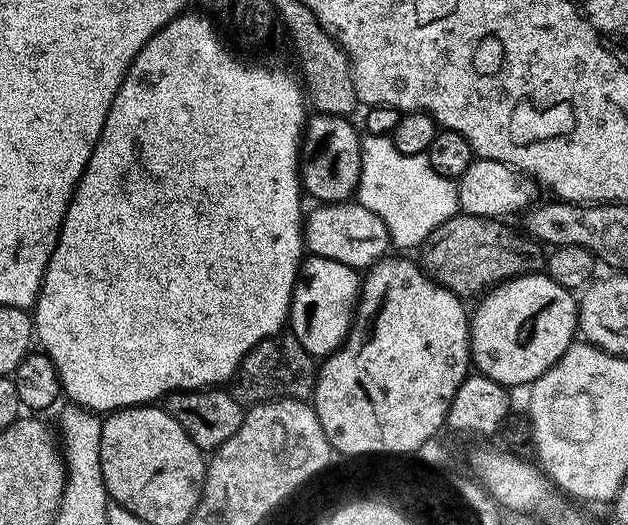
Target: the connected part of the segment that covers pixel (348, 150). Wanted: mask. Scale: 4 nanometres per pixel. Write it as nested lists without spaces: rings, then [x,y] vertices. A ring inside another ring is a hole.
[[[318,112],[305,123],[300,182],[304,192],[320,204],[350,201],[356,196],[361,179],[362,143],[361,133],[351,121],[346,116]]]

